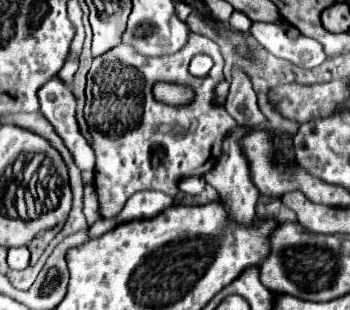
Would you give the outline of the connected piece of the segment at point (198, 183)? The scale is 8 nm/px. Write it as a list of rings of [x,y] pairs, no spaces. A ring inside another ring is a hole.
[[[194,177],[194,179],[182,179],[180,181],[180,191],[186,195],[198,195],[204,191],[206,181],[202,177]]]

